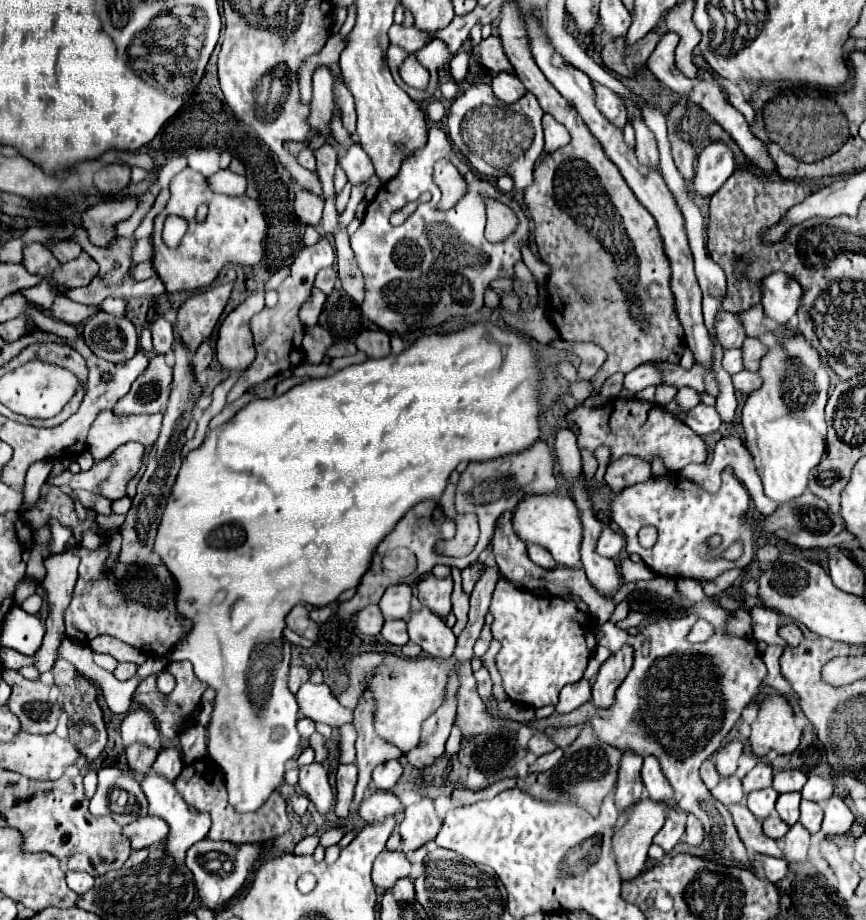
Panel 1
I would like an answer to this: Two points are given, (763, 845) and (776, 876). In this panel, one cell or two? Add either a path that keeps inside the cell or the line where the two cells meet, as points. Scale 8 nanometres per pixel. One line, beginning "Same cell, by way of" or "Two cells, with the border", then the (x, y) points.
Two cells, with the border (754, 854), (758, 853), (772, 858), (785, 859)

